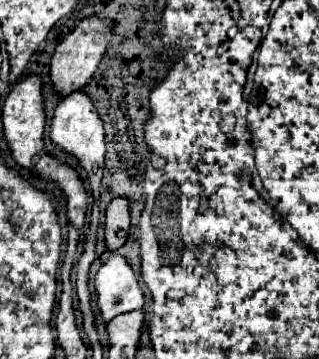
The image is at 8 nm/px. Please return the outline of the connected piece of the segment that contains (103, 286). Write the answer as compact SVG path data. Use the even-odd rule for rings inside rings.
M112 254L96 272L94 290L100 320L104 324L118 314L140 310L144 306L144 294L138 286L136 274L128 266L126 258L118 254Z

